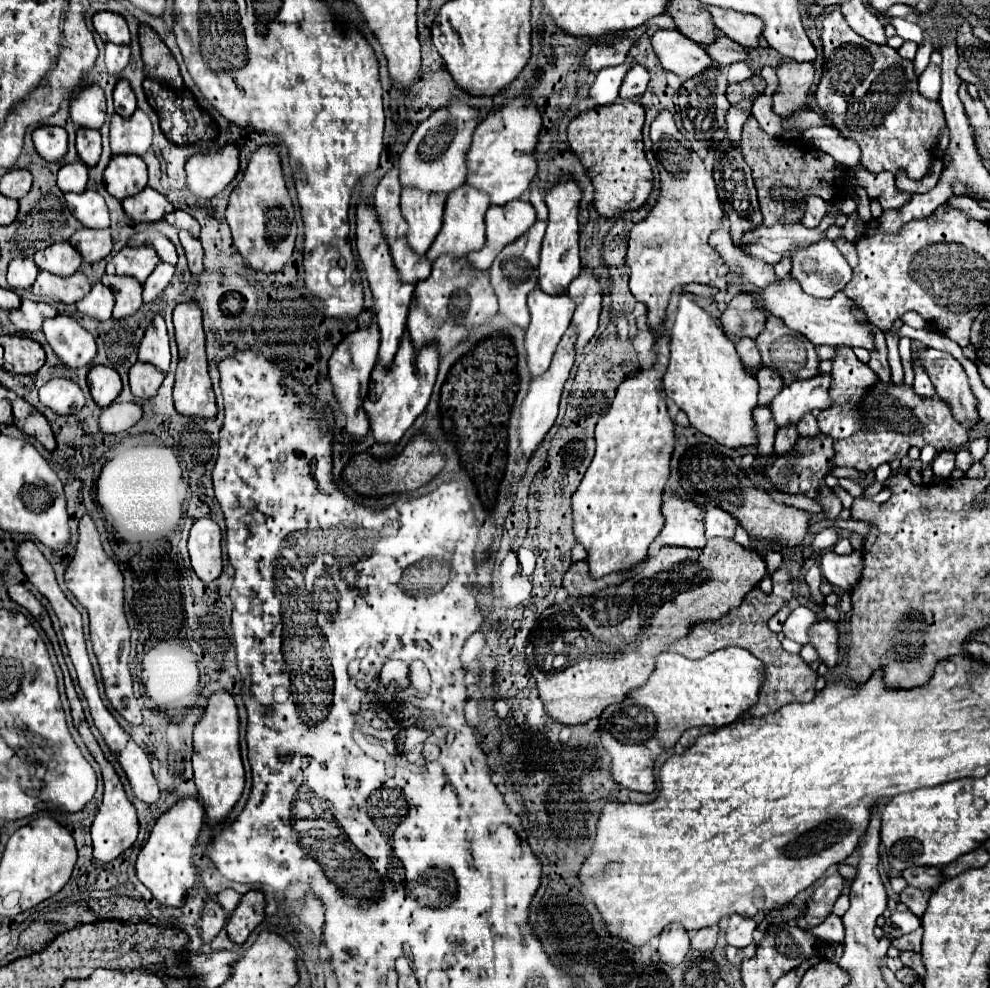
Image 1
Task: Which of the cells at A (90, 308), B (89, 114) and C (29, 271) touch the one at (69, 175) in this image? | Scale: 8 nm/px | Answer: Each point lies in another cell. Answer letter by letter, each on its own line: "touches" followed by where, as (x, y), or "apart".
A: apart
B: apart
C: apart

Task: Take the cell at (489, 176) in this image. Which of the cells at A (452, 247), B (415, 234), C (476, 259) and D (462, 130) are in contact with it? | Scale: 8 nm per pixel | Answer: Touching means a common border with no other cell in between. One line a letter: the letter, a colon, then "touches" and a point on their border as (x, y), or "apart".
A: touches (479, 191)
B: apart
C: touches (507, 203)
D: touches (465, 153)

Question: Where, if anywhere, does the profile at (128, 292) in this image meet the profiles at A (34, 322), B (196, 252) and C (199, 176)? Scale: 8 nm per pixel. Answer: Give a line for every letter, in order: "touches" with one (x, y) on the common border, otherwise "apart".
A: apart
B: apart
C: apart

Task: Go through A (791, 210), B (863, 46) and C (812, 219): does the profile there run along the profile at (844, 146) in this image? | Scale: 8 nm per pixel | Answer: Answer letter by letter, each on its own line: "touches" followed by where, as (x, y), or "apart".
A: touches (825, 152)
B: touches (848, 138)
C: apart

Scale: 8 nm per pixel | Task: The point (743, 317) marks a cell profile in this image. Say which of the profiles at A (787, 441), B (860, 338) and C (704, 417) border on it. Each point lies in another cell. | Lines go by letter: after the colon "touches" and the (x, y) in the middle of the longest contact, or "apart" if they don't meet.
A: apart
B: touches (757, 304)
C: touches (726, 334)

